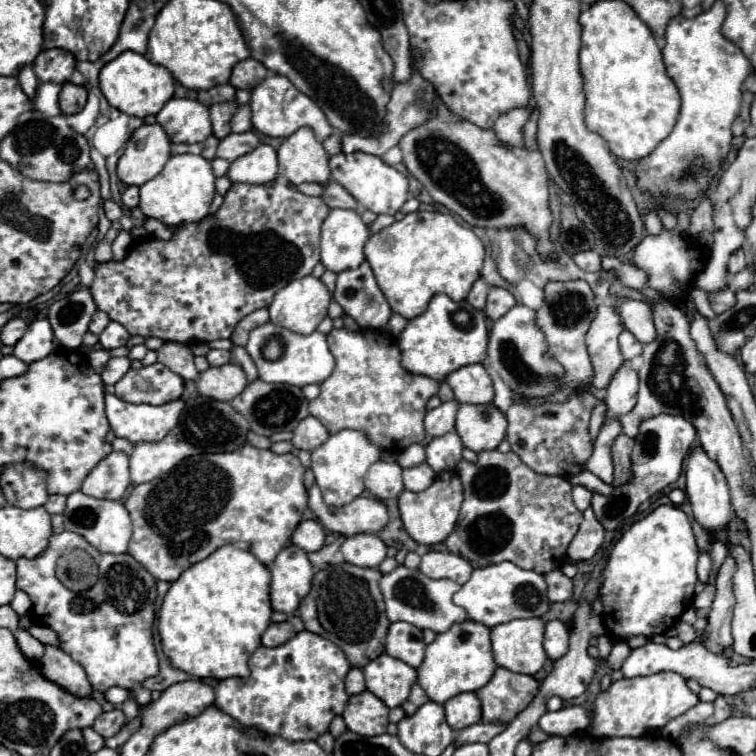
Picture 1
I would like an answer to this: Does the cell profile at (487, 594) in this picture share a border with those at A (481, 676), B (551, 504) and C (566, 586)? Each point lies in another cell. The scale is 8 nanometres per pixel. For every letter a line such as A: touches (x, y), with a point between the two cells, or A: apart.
A: touches (480, 622)
B: touches (513, 563)
C: touches (547, 588)

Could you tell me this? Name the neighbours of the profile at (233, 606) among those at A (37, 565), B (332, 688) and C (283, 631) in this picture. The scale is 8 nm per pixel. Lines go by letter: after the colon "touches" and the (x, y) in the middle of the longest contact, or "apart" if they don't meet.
A: touches (155, 615)
B: touches (248, 668)
C: touches (263, 633)

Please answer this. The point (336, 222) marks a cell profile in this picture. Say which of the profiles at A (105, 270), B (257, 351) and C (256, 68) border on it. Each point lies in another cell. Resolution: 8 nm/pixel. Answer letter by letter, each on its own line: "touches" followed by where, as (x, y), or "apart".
A: touches (320, 235)
B: apart
C: apart

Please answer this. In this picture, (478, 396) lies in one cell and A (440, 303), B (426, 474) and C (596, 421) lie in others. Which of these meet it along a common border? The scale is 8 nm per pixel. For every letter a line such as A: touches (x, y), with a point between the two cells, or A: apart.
A: touches (461, 367)
B: apart
C: apart

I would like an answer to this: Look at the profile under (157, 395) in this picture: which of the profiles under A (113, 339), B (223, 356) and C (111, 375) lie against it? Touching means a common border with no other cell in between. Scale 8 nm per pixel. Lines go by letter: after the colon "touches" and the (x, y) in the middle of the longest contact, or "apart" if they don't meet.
A: apart
B: apart
C: touches (123, 376)

